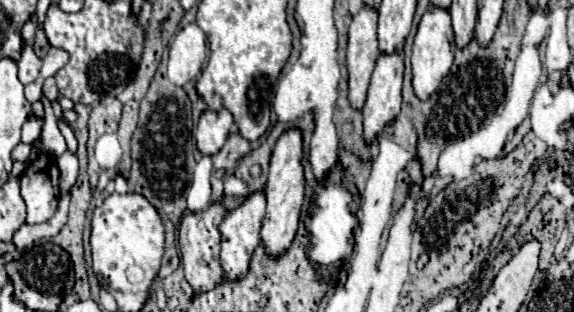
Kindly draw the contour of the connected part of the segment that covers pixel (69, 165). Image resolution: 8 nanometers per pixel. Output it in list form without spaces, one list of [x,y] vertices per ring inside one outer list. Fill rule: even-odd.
[[[68,150],[56,160],[60,170],[60,196],[66,196],[78,178],[78,158]]]

